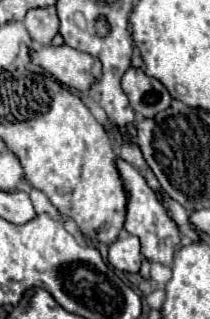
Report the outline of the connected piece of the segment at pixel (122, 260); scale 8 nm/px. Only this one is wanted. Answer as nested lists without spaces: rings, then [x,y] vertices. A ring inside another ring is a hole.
[[[123,233],[115,243],[111,243],[107,259],[119,271],[137,273],[141,267],[141,259],[143,259],[139,239],[135,235]]]

